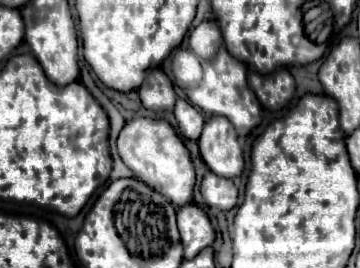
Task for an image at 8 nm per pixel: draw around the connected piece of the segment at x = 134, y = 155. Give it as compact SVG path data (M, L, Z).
M134 118L126 122L118 136L118 154L138 180L166 196L176 208L192 202L192 188L196 183L194 164L186 146L166 120Z

